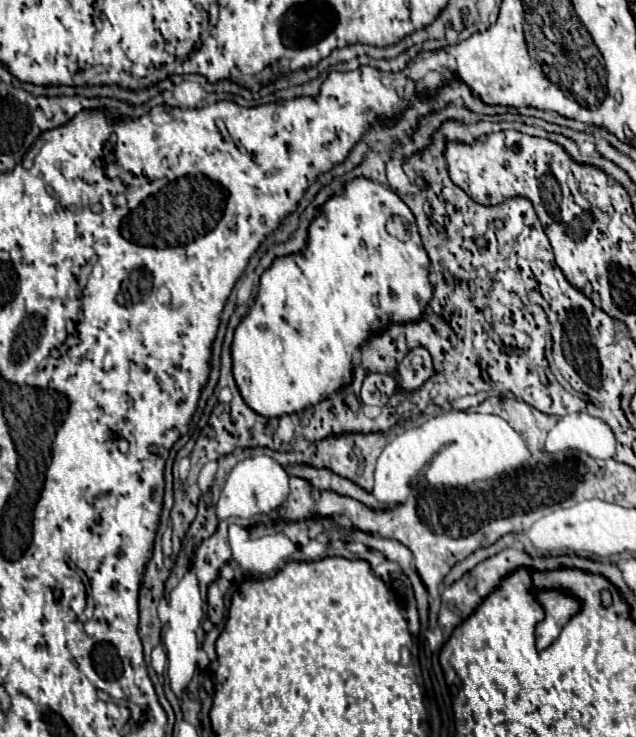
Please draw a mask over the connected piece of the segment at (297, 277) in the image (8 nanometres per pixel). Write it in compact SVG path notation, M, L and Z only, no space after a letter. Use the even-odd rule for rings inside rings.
M365 176L353 178L345 184L345 192L343 194L335 194L331 196L321 210L317 210L317 214L313 216L309 228L307 228L307 240L305 240L305 248L297 254L287 254L287 256L279 256L273 260L273 264L263 272L261 276L261 284L259 284L259 292L255 296L253 306L249 308L249 312L241 318L239 326L235 328L235 336L233 336L233 344L231 344L231 358L233 358L233 376L237 382L237 388L245 400L245 404L249 408L253 408L257 414L265 416L265 418L277 418L281 414L293 414L293 412L301 412L303 408L309 408L311 404L317 404L319 400L331 396L331 392L335 392L335 388L341 388L343 384L347 384L347 376L351 376L351 364L353 364L353 352L363 346L363 340L367 340L367 336L371 332L379 332L379 328L383 328L383 324L387 324L387 320L419 320L419 316L423 314L425 306L431 300L431 284L427 280L427 268L429 268L429 256L421 244L417 226L415 226L415 218L411 214L411 210L407 208L407 204L397 196L397 192L393 192L389 186L383 186L379 182L373 182ZM391 216L399 216L405 224L407 230L411 230L411 238L409 240L399 240L395 236L391 236L387 232L387 220Z

